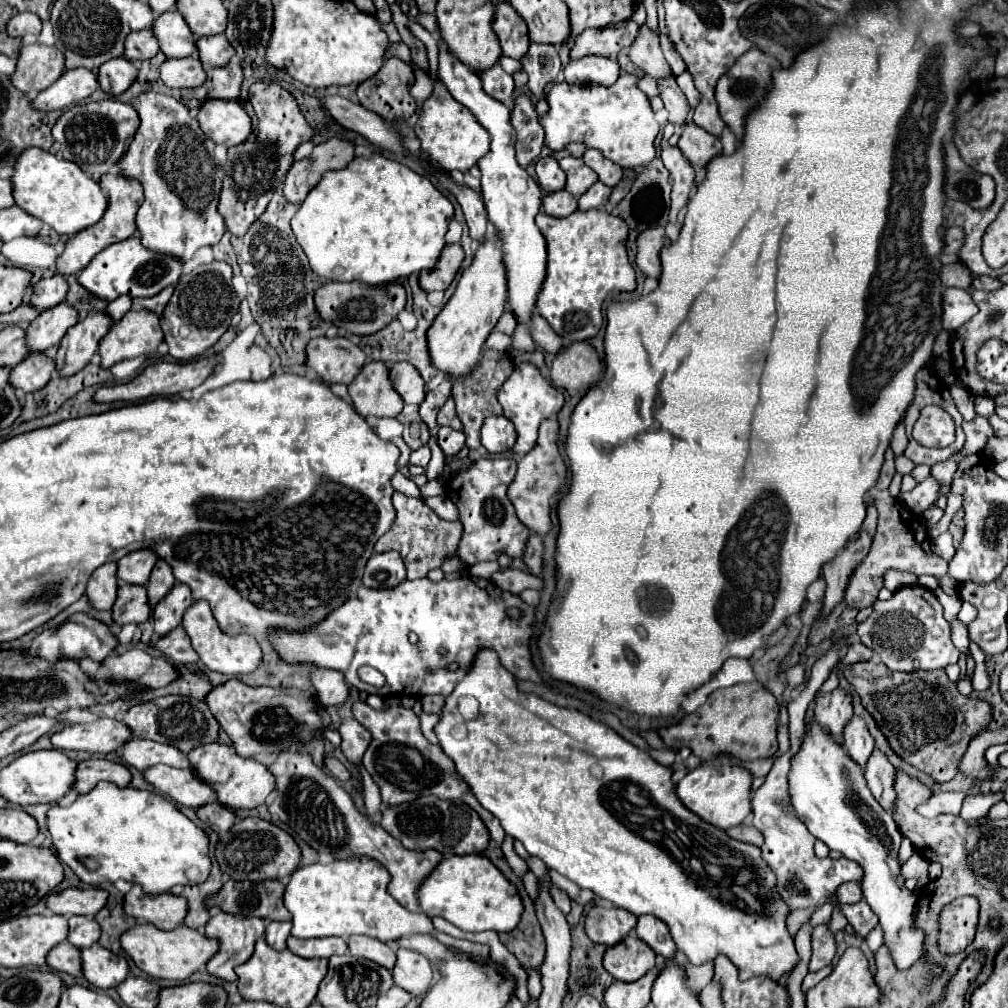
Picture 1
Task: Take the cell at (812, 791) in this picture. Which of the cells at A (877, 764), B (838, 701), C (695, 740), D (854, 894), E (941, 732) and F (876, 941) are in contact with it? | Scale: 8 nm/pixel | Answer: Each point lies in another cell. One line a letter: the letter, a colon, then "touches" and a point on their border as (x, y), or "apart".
A: touches (872, 793)
B: touches (826, 730)
C: apart
D: touches (861, 891)
E: apart
F: touches (883, 932)

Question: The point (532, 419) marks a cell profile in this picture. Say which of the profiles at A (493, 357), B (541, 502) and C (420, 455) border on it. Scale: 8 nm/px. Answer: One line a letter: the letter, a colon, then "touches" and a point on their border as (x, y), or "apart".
A: touches (500, 389)
B: touches (537, 435)
C: apart

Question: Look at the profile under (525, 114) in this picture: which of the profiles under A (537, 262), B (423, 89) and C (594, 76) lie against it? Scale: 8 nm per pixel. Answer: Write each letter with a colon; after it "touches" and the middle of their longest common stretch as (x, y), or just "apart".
A: touches (513, 140)
B: apart
C: apart

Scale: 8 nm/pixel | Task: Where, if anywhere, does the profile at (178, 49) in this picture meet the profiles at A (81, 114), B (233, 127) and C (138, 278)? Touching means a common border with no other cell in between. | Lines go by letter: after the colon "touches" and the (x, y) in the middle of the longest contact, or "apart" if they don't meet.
A: apart
B: apart
C: apart

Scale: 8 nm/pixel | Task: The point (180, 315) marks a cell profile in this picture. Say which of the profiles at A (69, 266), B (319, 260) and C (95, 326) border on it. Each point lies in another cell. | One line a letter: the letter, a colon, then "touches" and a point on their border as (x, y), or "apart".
A: apart
B: apart
C: apart

